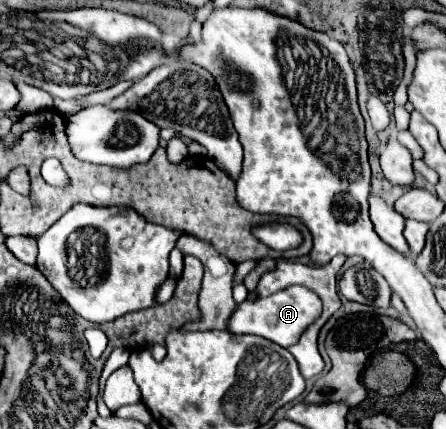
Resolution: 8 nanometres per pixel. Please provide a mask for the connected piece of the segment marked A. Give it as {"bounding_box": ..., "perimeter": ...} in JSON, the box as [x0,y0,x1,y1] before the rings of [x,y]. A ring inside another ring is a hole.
{"bounding_box":[228,285,322,347],"perimeter":[[[292,285],[284,291],[278,291],[270,297],[260,297],[260,299],[246,299],[244,303],[240,303],[232,317],[228,319],[228,331],[232,333],[254,333],[260,337],[268,337],[270,341],[278,343],[280,347],[290,347],[294,343],[298,343],[300,335],[306,331],[306,327],[310,327],[310,323],[314,323],[322,313],[322,301],[320,297],[316,297],[314,291],[310,291],[308,287],[302,285]]]}

